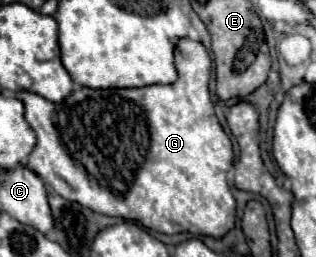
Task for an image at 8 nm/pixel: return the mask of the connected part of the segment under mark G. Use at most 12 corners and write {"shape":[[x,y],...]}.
{"shape":[[209,52],[173,84],[19,92],[27,166],[155,232],[235,224]]}

